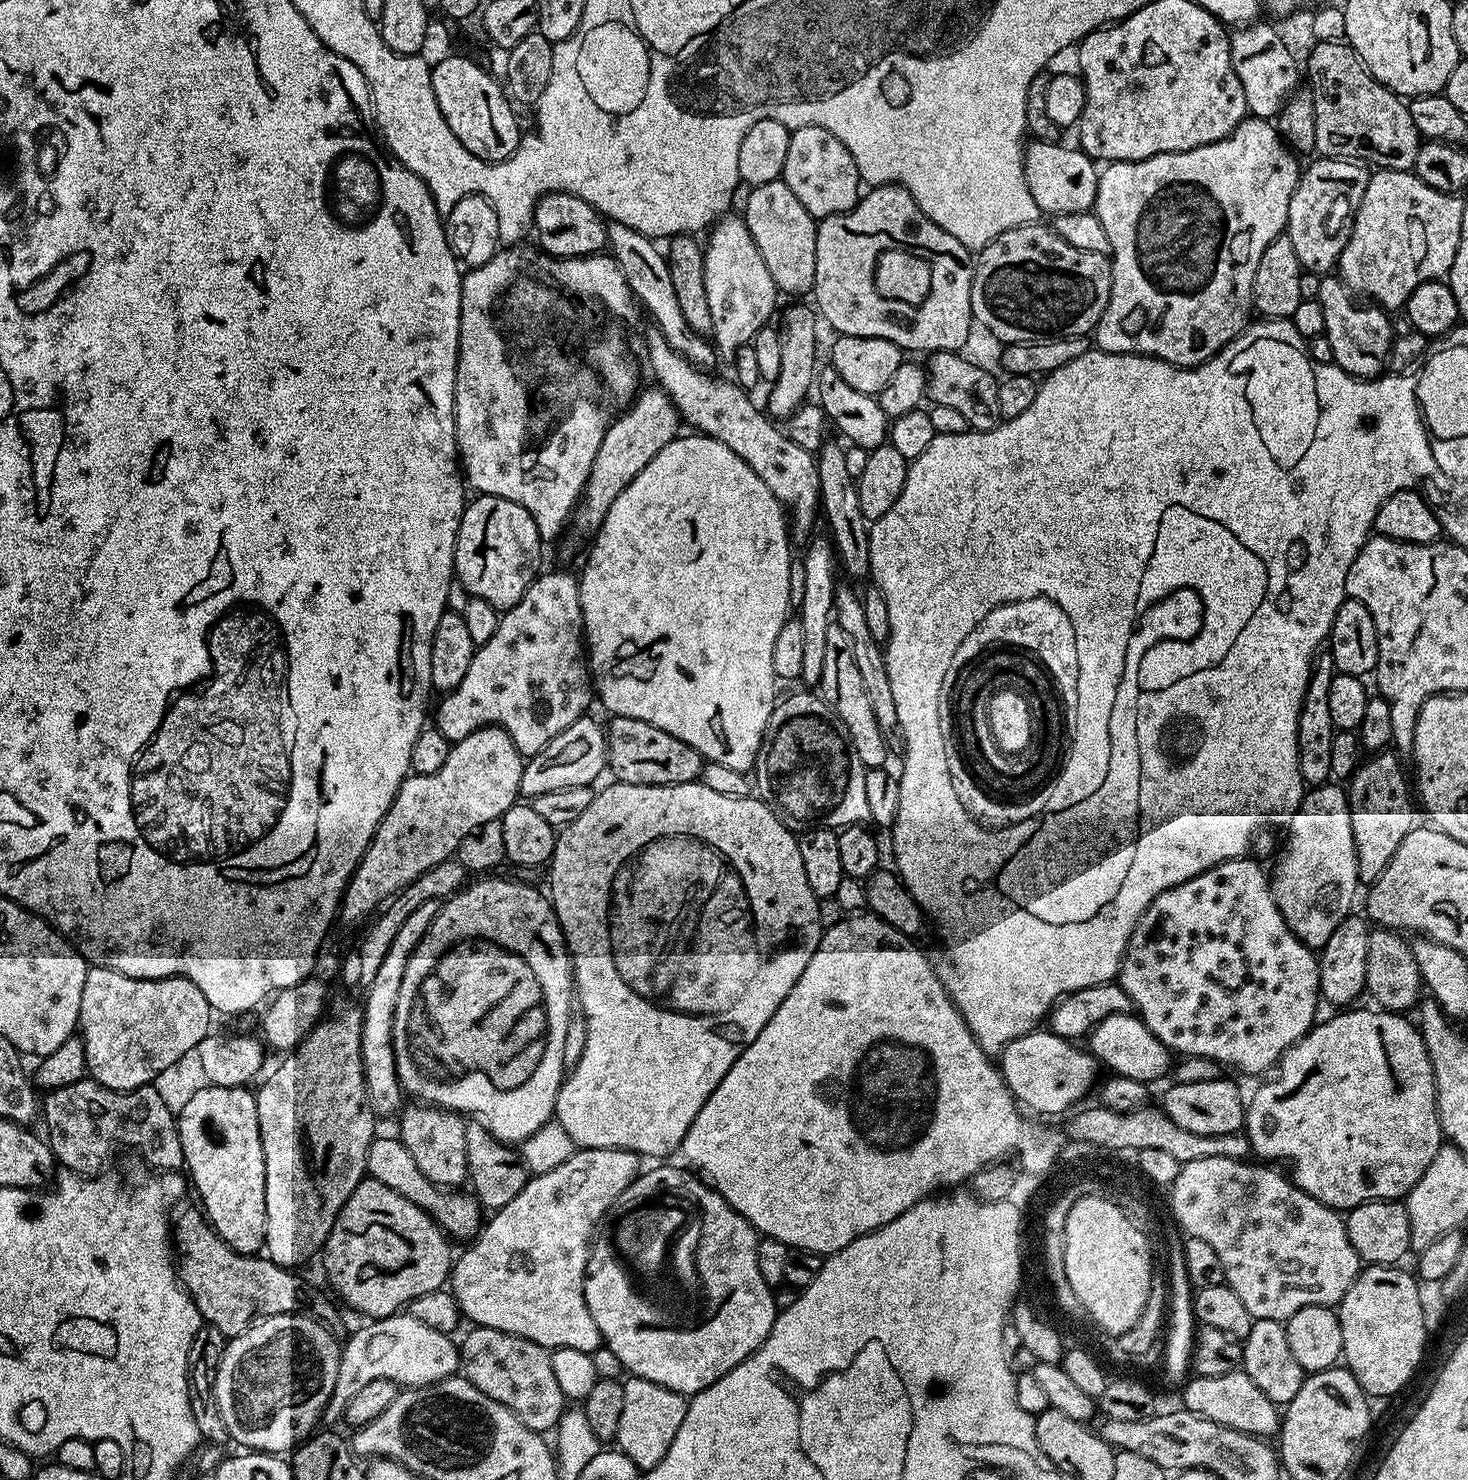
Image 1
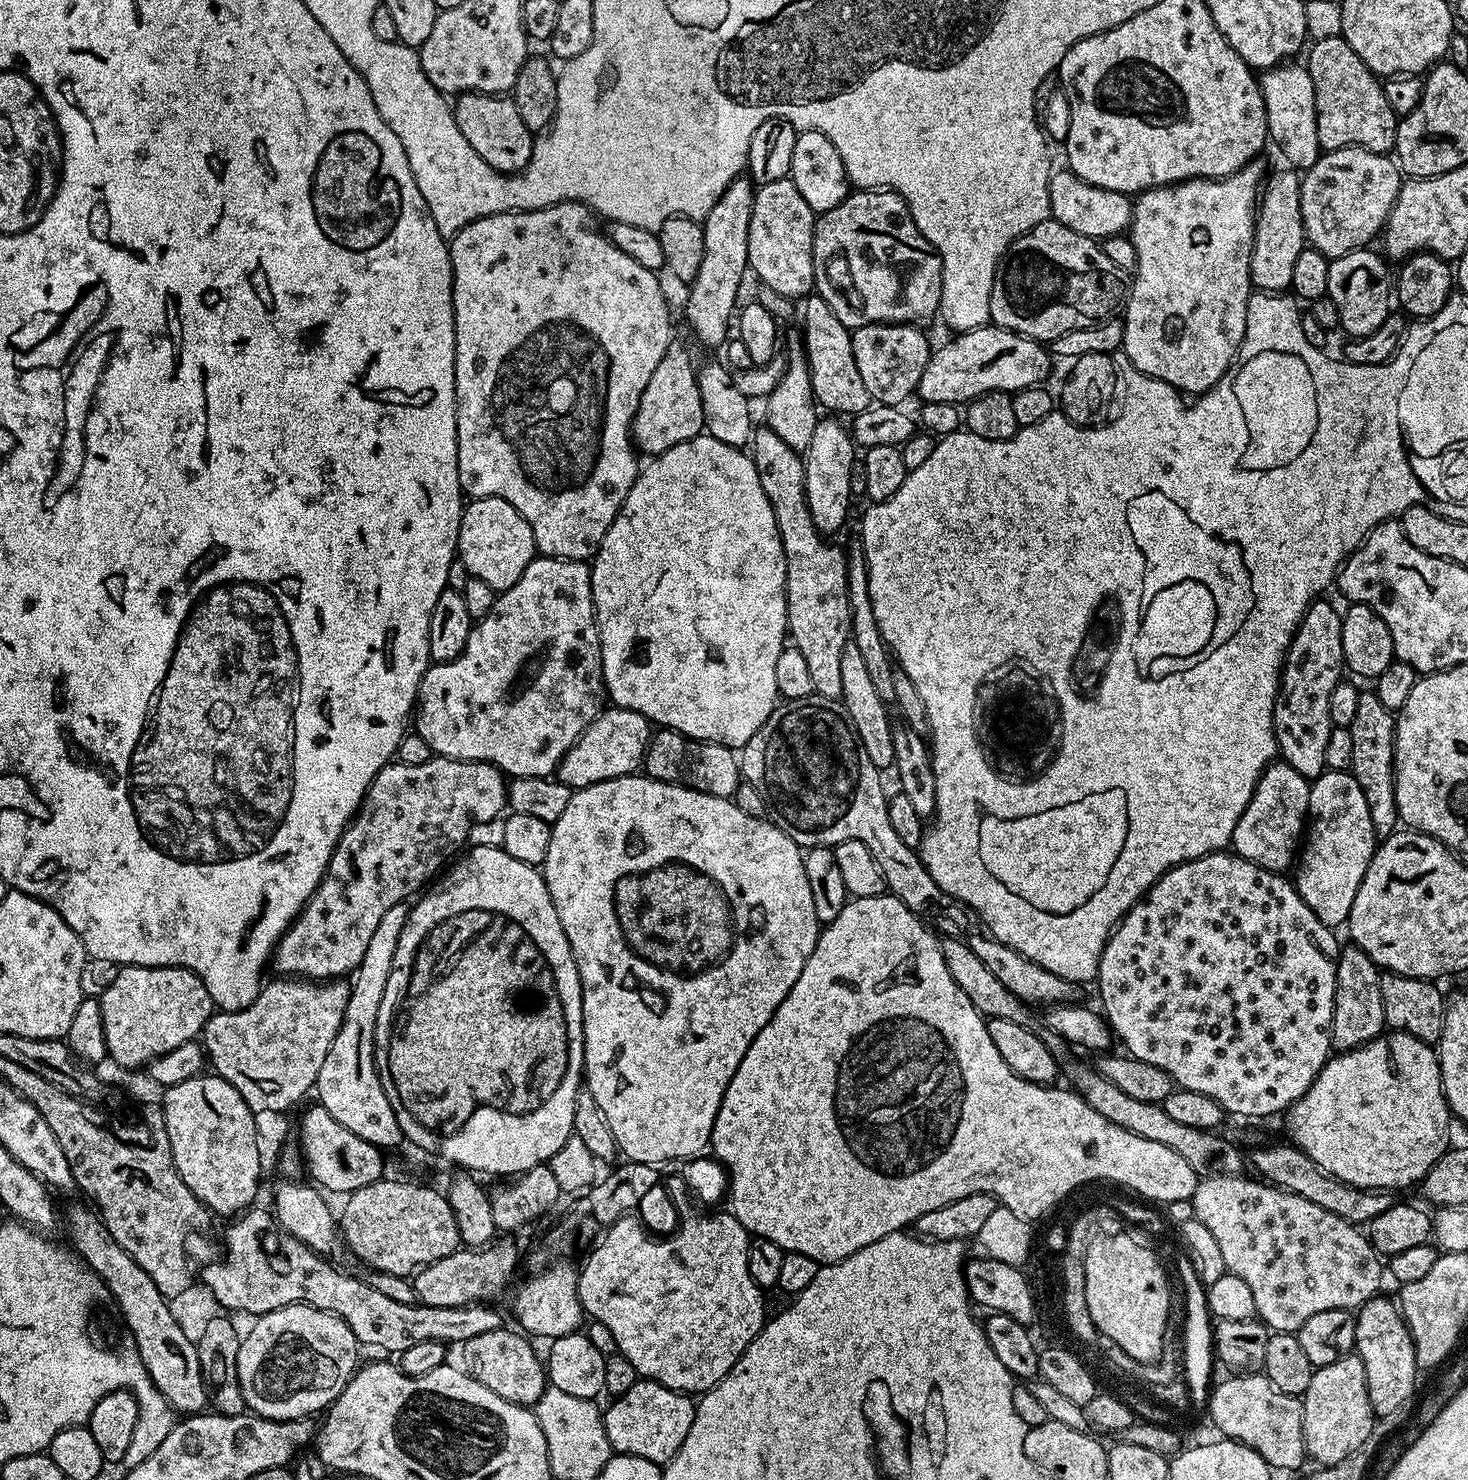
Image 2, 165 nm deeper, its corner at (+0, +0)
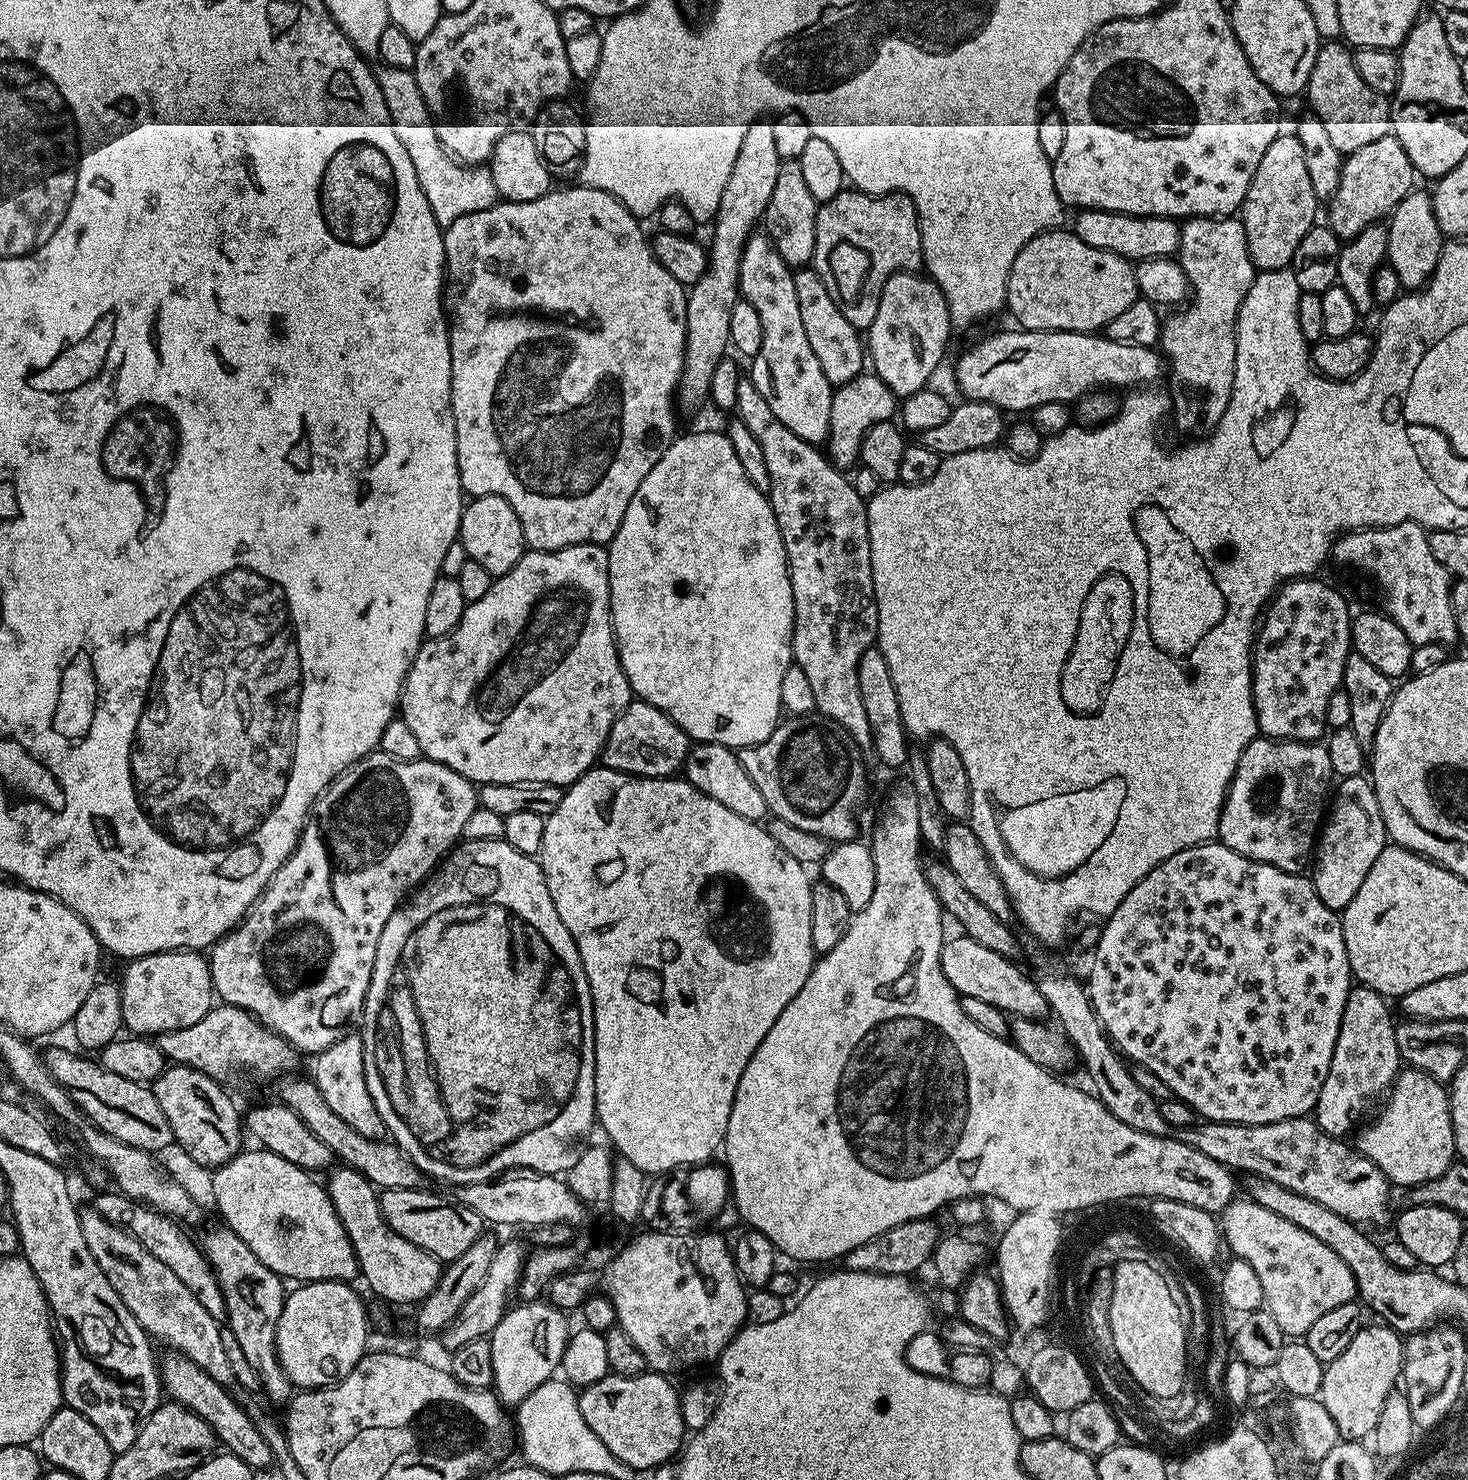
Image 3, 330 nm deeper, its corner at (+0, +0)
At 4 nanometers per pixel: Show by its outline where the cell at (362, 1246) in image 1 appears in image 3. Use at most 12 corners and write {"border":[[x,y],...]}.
{"border":[[420,1188],[383,1189],[384,1220],[441,1262],[466,1254],[486,1221]]}

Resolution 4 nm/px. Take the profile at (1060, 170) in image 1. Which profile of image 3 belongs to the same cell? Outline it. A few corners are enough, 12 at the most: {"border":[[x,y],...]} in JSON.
{"border":[[1097,208],[1075,216],[1086,246],[1133,262],[1175,257],[1181,225],[1171,216]]}

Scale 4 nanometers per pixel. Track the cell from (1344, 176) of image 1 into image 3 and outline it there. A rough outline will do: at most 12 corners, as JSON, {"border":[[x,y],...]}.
{"border":[[1391,134],[1344,156],[1327,227],[1347,242],[1413,191]]}

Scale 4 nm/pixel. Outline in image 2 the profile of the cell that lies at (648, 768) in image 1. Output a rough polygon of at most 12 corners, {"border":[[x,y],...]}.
{"border":[[660,730],[643,771],[711,796],[735,797],[737,753]]}

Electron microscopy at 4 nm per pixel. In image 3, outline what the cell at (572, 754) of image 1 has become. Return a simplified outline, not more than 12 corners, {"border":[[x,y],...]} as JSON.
{"border":[[633,699],[610,726],[602,764],[629,776],[681,771],[688,736]]}

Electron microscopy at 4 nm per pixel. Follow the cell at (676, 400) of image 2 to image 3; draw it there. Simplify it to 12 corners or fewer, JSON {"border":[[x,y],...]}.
{"border":[[755,120],[711,225],[708,269],[687,289],[674,400],[709,403],[730,348],[740,263],[765,219],[781,158]]}

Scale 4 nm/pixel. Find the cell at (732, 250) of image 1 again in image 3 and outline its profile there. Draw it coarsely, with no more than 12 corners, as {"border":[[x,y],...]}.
{"border":[[756,232],[740,291],[758,310],[750,378],[809,444],[830,430],[834,385],[799,313],[795,273]]}

